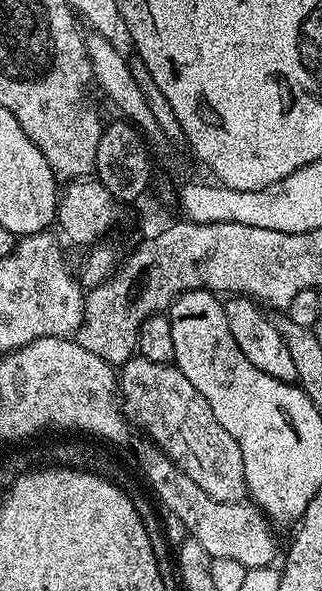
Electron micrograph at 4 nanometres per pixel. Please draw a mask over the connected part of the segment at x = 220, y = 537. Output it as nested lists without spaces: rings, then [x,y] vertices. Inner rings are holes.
[[[145,437],[140,438],[134,441],[133,451],[137,454],[137,463],[141,466],[146,481],[149,482],[150,489],[148,488],[148,490],[152,492],[156,502],[162,508],[165,506],[189,530],[187,532],[188,538],[199,541],[199,545],[203,545],[203,549],[207,549],[210,559],[239,561],[239,565],[243,565],[247,569],[250,567],[268,567],[274,562],[273,558],[277,555],[277,539],[273,536],[275,527],[270,520],[265,518],[260,509],[248,502],[228,503],[227,501],[215,501],[210,495],[203,493],[203,489],[199,489],[199,485],[195,485],[195,481],[191,481],[191,477],[187,477],[187,473],[183,473],[183,469],[179,469],[174,465],[156,443]]]

